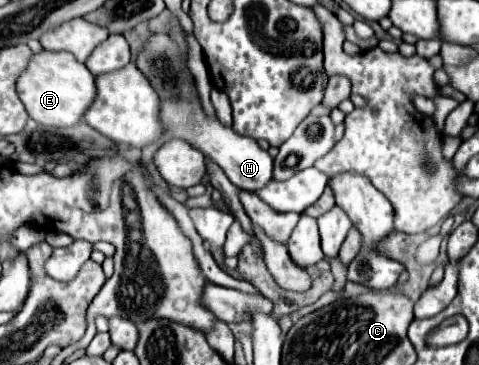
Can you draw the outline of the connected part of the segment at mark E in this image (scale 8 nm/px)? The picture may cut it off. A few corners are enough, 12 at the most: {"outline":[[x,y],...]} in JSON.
{"outline":[[42,51],[16,89],[46,127],[78,125],[94,75],[72,53]]}

